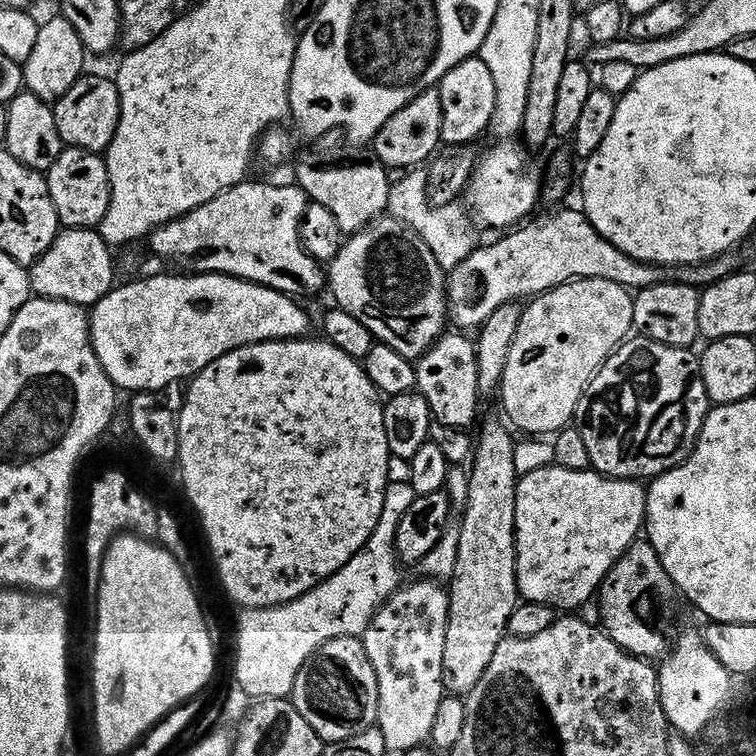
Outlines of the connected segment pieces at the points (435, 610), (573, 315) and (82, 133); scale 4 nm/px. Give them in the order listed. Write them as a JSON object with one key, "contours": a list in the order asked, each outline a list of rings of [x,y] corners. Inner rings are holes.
{"contours":[[[[416,580],[413,584],[405,583],[397,588],[396,593],[377,610],[376,617],[372,620],[372,625],[363,634],[364,649],[374,666],[374,674],[378,680],[378,708],[376,718],[378,730],[384,739],[384,747],[389,753],[400,752],[407,754],[412,748],[419,748],[431,737],[434,730],[434,718],[438,718],[438,706],[446,695],[446,673],[444,670],[444,655],[446,654],[446,626],[448,625],[448,588],[445,585],[435,584],[432,580]]],[[[572,280],[569,284],[563,284],[554,290],[544,292],[541,296],[535,297],[535,299],[527,305],[529,308],[526,310],[523,309],[523,311],[520,312],[518,334],[514,334],[514,342],[510,346],[510,358],[506,362],[506,370],[504,371],[504,381],[500,383],[500,391],[498,393],[499,399],[504,399],[505,414],[503,413],[503,415],[513,429],[519,430],[519,428],[521,428],[522,431],[529,432],[532,436],[550,435],[549,437],[551,437],[553,434],[563,431],[575,421],[579,400],[586,391],[588,384],[598,374],[600,367],[615,354],[616,349],[620,347],[625,340],[629,339],[630,333],[633,331],[633,299],[633,293],[629,291],[629,289],[618,286],[614,282],[606,282],[605,280]]],[[[85,74],[60,100],[55,101],[54,111],[58,134],[62,134],[69,148],[81,148],[97,154],[107,153],[114,134],[120,125],[120,95],[115,79]]]]}

